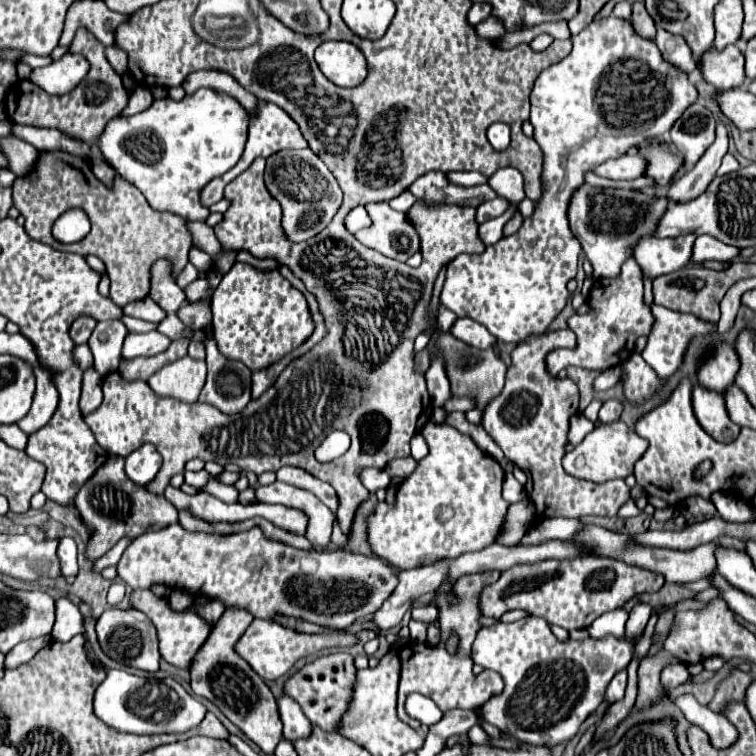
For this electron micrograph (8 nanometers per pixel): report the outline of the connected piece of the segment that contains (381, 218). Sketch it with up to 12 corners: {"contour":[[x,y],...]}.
{"contour":[[370,203],[366,247],[403,263],[419,251],[416,227],[388,203]]}

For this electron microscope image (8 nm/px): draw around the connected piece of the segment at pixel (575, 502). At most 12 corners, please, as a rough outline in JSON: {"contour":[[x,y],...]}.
{"contour":[[570,329],[512,351],[482,425],[532,481],[536,519],[616,517],[624,479],[562,469],[578,385],[544,355]]}

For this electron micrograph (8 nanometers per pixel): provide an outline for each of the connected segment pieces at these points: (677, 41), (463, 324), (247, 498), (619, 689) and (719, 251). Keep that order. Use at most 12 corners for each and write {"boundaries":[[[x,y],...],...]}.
{"boundaries":[[[658,29],[664,59],[690,73],[696,67],[682,35]],[[458,319],[450,333],[478,349],[498,341],[474,319]],[[246,472],[250,483],[247,492],[240,492],[238,501],[244,505],[257,502],[255,490],[258,486],[257,476]],[[626,671],[616,673],[608,685],[606,701],[624,697]],[[698,235],[694,263],[710,259],[730,261],[738,247],[712,235]]]}

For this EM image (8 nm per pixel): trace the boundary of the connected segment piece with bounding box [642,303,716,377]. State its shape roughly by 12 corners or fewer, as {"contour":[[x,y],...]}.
{"contour":[[652,303],[656,327],[642,357],[670,377],[690,341],[716,323]]}

